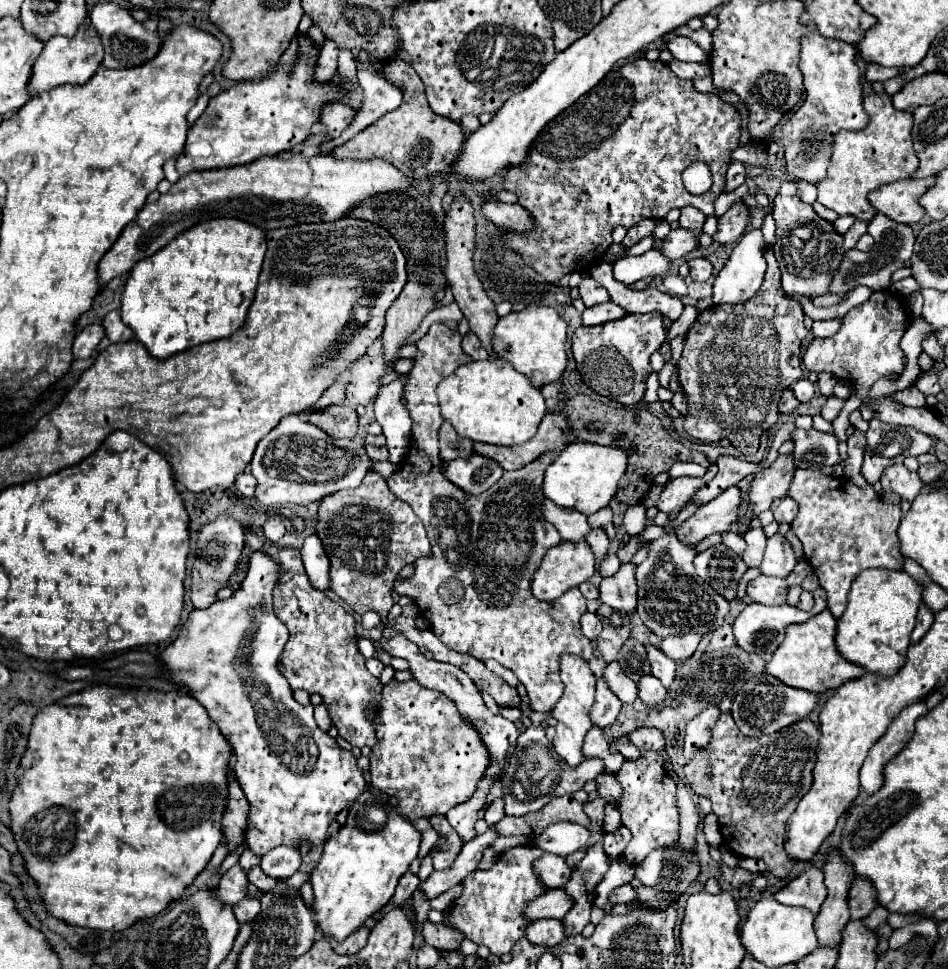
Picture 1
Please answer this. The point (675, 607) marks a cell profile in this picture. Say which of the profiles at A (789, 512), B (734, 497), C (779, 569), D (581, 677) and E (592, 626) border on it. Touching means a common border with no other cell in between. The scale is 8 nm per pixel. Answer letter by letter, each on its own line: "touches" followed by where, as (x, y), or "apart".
A: apart
B: touches (683, 541)
C: apart
D: apart
E: apart

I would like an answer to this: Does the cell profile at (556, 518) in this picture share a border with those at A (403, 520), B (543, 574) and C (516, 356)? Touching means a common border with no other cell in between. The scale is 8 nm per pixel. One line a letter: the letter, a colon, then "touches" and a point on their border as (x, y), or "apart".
A: apart
B: touches (573, 541)
C: apart

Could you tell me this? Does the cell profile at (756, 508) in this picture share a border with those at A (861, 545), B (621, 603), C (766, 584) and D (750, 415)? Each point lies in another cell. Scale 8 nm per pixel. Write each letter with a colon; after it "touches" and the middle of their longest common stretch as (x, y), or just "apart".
A: touches (791, 481)
B: apart
C: apart
D: apart

